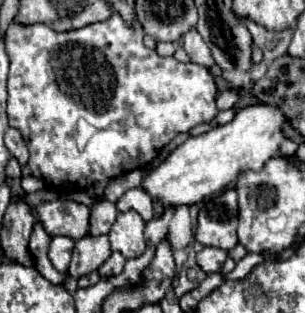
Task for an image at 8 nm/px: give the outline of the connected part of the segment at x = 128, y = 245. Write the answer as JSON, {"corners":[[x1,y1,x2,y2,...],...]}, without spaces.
{"corners":[[136,211,120,213,110,233,112,251,120,251,126,259,134,259,144,253,144,221]]}

